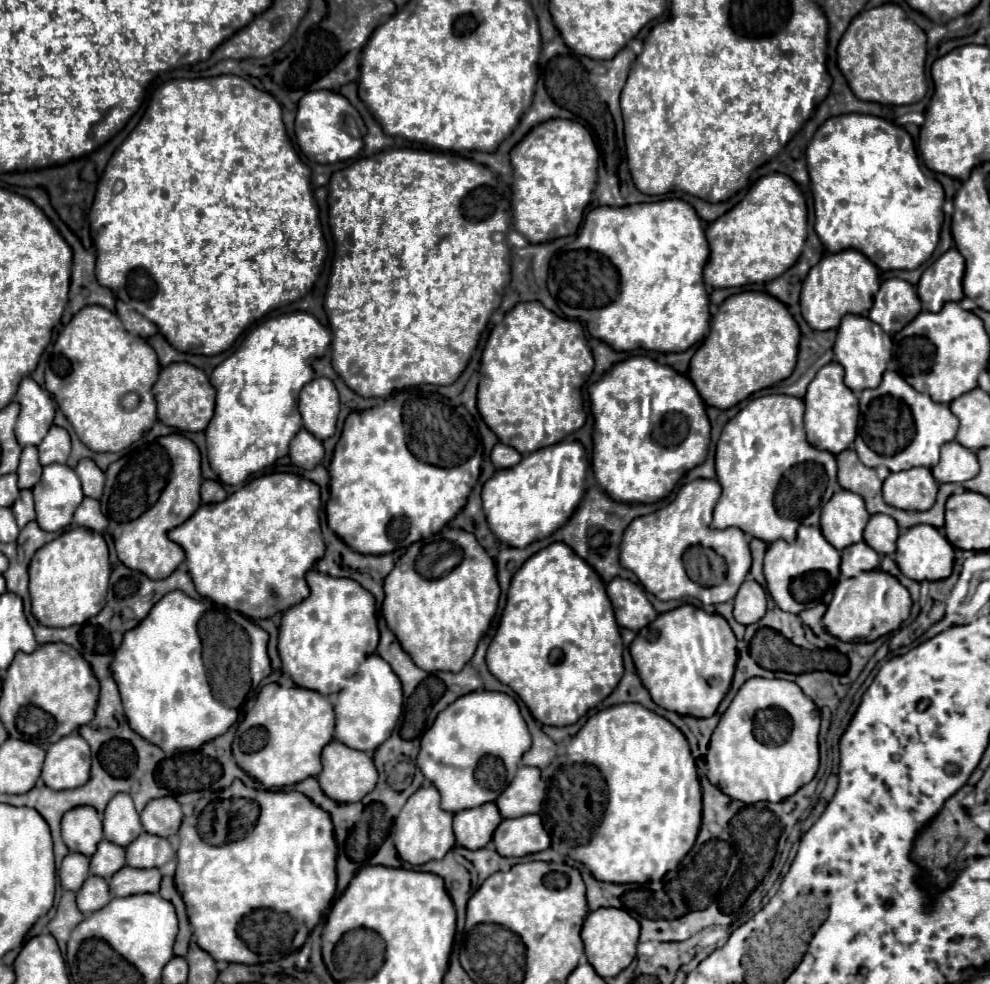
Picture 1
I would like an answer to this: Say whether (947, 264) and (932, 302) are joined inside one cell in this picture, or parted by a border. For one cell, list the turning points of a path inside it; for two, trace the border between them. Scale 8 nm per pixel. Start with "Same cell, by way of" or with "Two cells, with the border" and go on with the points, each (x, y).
Same cell, by way of (943, 282)

